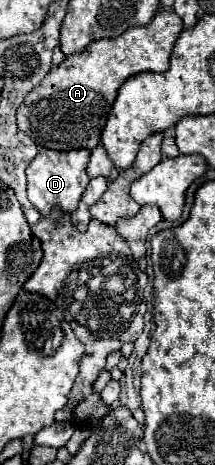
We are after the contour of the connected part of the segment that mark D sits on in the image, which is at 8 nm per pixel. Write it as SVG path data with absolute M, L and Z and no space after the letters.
M49 148L39 150L39 154L27 168L27 184L29 184L27 192L31 204L41 212L41 216L47 216L53 206L61 206L67 212L73 212L77 208L77 202L89 184L89 176L85 170L89 158L91 158L89 150L69 150L69 152L57 152Z

